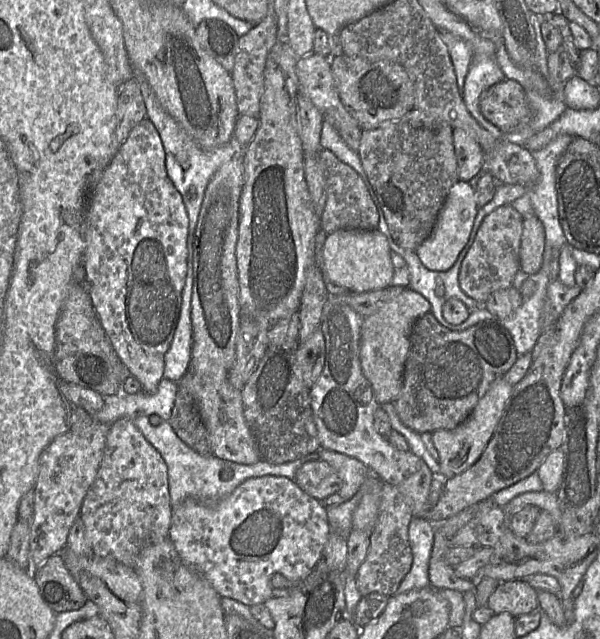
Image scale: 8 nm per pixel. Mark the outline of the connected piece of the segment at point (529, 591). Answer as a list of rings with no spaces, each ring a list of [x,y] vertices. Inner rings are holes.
[[[525,579],[499,582],[487,606],[494,614],[506,612],[516,618],[539,609],[537,591]]]

